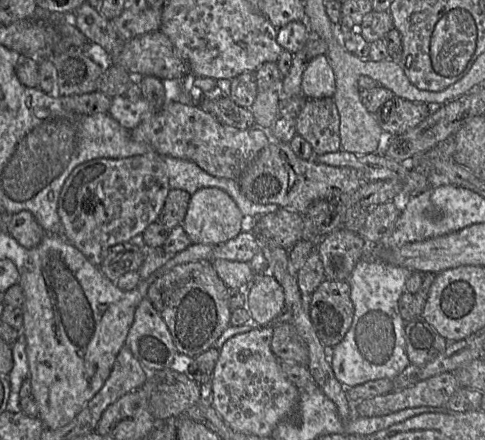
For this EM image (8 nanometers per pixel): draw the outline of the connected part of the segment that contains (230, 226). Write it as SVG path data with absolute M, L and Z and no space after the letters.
M207 187L197 190L190 196L187 212L181 225L191 243L218 245L245 230L248 222L235 201L224 190Z

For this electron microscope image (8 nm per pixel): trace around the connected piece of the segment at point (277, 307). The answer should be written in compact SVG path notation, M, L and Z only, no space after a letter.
M268 272L254 276L245 293L246 308L257 327L270 325L285 308L284 290Z

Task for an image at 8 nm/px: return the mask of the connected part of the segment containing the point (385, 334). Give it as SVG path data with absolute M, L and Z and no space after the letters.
M365 255L348 278L354 318L340 343L330 351L330 362L338 381L351 388L367 381L394 379L410 365L406 353L405 324L398 303L412 271Z

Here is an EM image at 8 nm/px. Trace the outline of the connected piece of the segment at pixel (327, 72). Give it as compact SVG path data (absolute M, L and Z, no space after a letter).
M318 55L307 62L302 74L301 91L308 100L333 96L335 75L326 55Z

